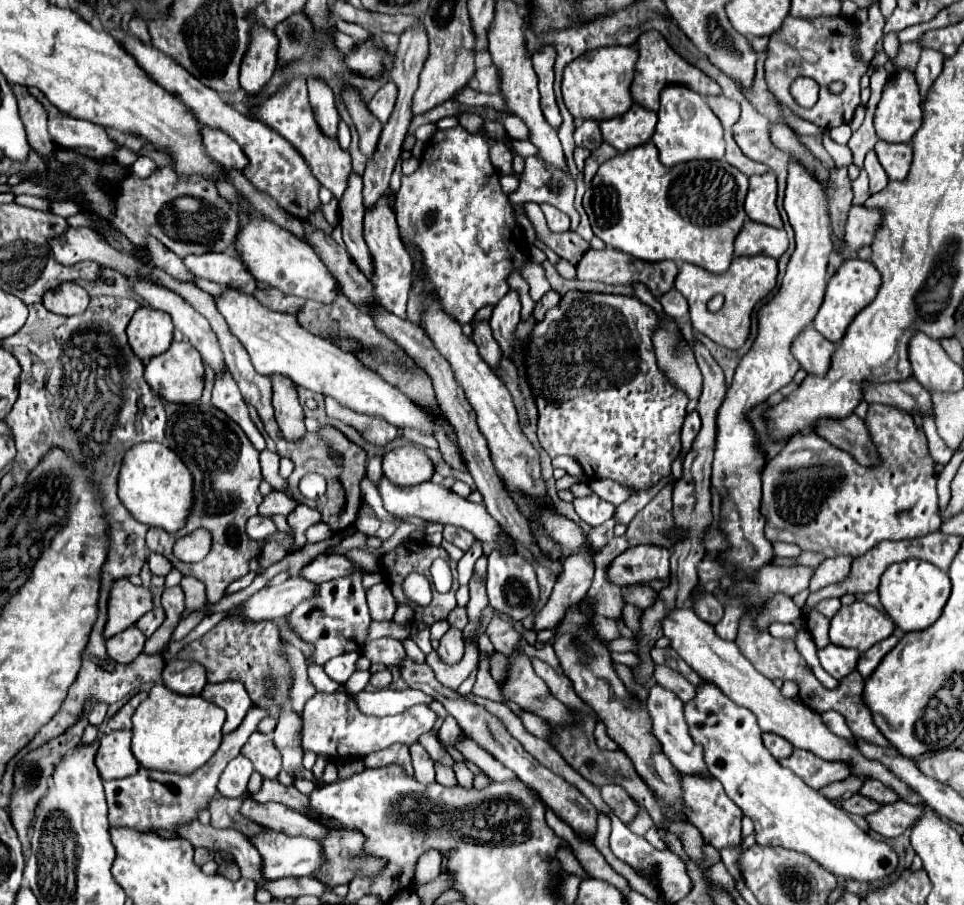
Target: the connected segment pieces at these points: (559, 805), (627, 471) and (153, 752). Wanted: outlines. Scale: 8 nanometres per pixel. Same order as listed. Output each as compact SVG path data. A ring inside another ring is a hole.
M409 658L405 660L403 670L401 670L401 676L403 676L403 680L407 682L409 688L423 690L425 694L429 694L429 696L433 696L435 700L439 700L439 702L445 706L445 710L459 722L459 726L463 728L463 732L465 732L471 740L475 740L481 748L485 748L487 752L491 752L501 764L505 764L507 768L511 768L511 770L517 774L517 778L519 778L521 782L525 782L529 788L533 788L533 790L541 796L541 800L543 800L547 806L551 806L553 812L555 812L563 822L567 822L575 832L595 834L597 810L595 810L595 806L593 806L575 786L571 786L569 782L563 782L561 776L553 774L549 768L541 766L531 754L527 754L527 752L523 750L523 746L507 732L507 728L503 726L503 722L501 722L499 718L495 718L493 714L489 714L485 708L481 708L481 706L477 706L477 704L473 704L473 702L461 698L455 690L449 690L449 688L441 686L441 684L435 680L433 672L431 672L429 668L425 668L425 666L427 666L427 664L415 664L415 662L411 662Z
M569 290L567 294L561 296L561 302L547 310L543 322L537 322L533 326L533 332L529 336L527 346L523 348L523 362L525 362L525 374L527 382L531 386L531 392L535 396L537 404L537 438L541 448L551 456L573 456L579 460L579 464L585 470L585 476L589 480L597 478L611 478L619 482L625 488L631 490L641 490L641 488L651 488L655 486L661 478L667 478L671 474L671 462L681 450L681 424L685 420L685 406L687 406L687 396L679 392L675 386L671 386L665 378L665 374L657 368L655 354L653 354L653 344L651 344L651 332L657 326L657 314L653 308L637 300L635 296L621 296L621 294L603 294L603 292L581 292L581 290Z
M155 684L133 714L131 752L147 770L189 776L199 770L221 746L225 712L201 696L181 696Z

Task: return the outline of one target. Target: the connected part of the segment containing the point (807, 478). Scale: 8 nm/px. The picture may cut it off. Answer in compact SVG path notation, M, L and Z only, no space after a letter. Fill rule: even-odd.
M869 406L865 416L867 428L871 430L871 438L875 438L875 446L879 446L879 458L883 462L873 468L859 466L851 454L831 446L823 438L813 432L803 436L793 436L775 458L767 462L763 468L763 498L761 498L761 514L765 516L765 538L769 542L789 542L797 544L801 550L819 552L825 558L835 556L863 556L867 550L877 546L881 540L913 540L927 534L933 534L941 528L939 508L937 508L937 472L935 460L929 454L925 432L917 428L911 414L903 414L903 410L895 410L893 406ZM795 448L809 450L811 456L807 460L799 460L799 468L785 470L785 456Z

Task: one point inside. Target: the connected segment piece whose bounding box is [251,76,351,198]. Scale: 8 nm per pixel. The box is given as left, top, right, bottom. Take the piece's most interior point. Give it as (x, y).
(287, 111)

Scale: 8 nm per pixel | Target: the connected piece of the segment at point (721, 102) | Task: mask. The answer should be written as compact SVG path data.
M711 96L711 98L707 98L707 104L725 128L729 128L737 122L737 118L739 118L739 104L737 102L733 102L725 96Z

